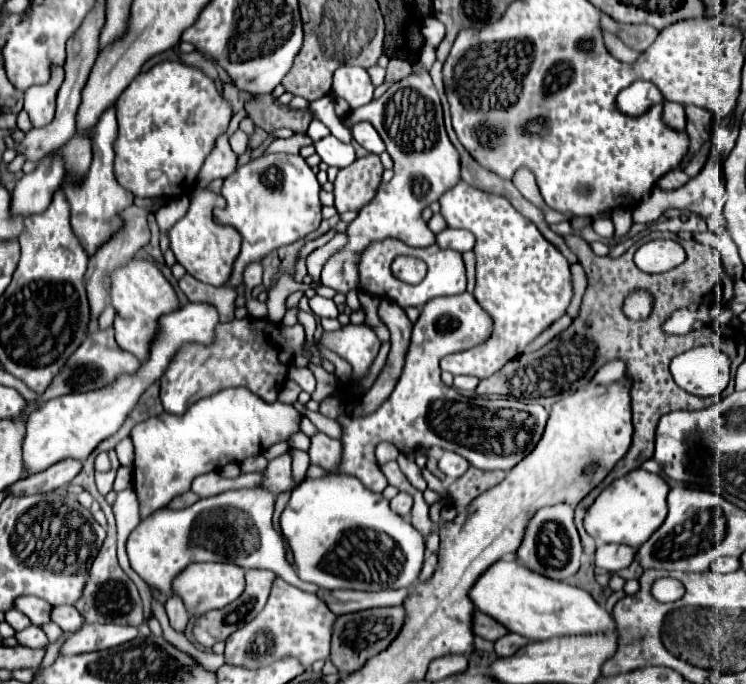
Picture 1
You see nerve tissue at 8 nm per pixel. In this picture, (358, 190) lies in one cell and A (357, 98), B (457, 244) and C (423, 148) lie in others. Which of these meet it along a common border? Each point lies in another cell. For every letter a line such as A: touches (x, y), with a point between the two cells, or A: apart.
A: apart
B: apart
C: touches (373, 198)

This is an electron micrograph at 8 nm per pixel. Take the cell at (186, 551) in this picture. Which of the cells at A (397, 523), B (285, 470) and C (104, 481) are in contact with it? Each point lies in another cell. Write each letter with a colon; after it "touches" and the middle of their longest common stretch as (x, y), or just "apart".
A: touches (304, 580)
B: touches (267, 490)
C: apart

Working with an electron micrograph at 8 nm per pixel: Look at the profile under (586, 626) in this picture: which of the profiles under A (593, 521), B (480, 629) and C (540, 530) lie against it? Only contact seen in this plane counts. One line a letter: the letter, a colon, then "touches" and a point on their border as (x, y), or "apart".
A: apart
B: touches (494, 619)
C: touches (537, 572)

